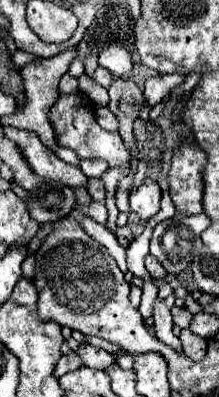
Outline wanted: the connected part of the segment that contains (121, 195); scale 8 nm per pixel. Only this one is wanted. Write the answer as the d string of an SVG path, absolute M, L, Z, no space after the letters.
M128 175L128 177L122 179L122 183L118 185L118 191L116 191L116 205L124 213L130 211L130 207L128 207L128 189L130 189L130 183L132 183L132 177Z

